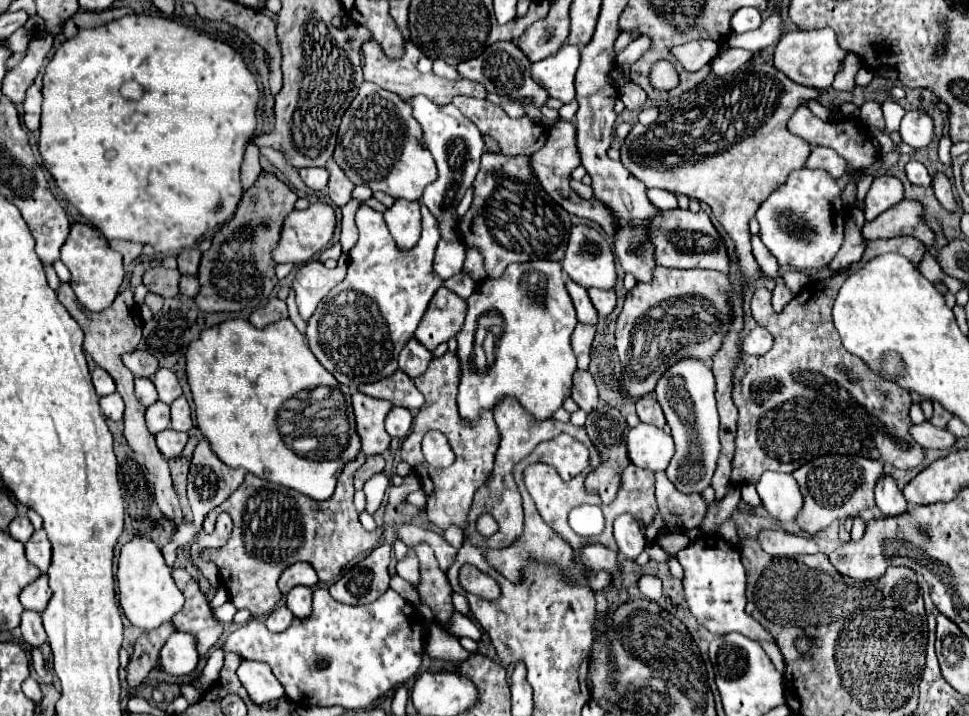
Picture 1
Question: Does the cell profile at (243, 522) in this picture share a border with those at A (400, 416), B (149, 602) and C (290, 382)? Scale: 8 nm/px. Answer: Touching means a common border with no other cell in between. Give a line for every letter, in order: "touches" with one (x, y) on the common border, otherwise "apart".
A: apart
B: apart
C: touches (299, 491)

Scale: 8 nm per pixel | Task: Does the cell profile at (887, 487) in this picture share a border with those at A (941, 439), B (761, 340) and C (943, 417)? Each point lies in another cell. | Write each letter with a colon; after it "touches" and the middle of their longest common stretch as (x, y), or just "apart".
A: apart
B: apart
C: apart

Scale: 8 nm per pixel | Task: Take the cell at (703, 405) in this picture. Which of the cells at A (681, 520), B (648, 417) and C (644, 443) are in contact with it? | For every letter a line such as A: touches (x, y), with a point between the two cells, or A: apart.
A: touches (676, 487)
B: touches (661, 408)
C: touches (674, 447)

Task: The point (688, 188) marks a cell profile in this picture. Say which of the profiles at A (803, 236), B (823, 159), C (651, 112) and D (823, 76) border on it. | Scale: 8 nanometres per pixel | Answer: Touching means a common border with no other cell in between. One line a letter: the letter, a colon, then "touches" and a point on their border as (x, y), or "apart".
A: touches (776, 189)
B: touches (807, 157)
C: touches (654, 122)
D: touches (792, 79)

